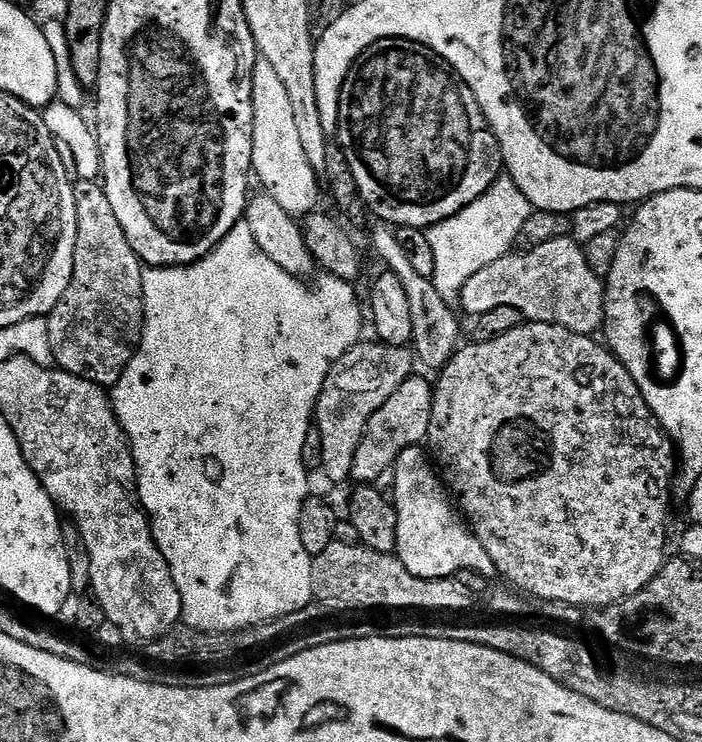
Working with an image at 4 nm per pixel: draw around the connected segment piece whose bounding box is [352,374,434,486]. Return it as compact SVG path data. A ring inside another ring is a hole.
M419 374L408 377L386 402L382 402L380 409L370 418L366 426L366 434L358 446L358 454L354 454L352 480L360 486L372 486L391 473L396 464L398 454L407 448L423 445L428 439L430 430L430 414L432 413L432 394L434 384L431 379L423 380Z

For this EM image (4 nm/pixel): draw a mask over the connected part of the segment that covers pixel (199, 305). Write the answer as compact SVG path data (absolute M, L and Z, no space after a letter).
M247 230L226 234L223 242L198 262L182 268L145 267L142 274L144 337L130 366L126 366L122 378L111 389L110 399L134 454L140 505L152 523L156 545L170 566L174 586L178 586L184 611L182 620L189 629L197 628L203 634L240 634L246 628L294 614L313 603L314 557L302 546L300 533L302 506L310 495L310 473L302 464L302 446L306 443L307 431L314 427L316 403L330 370L352 347L361 343L364 324L366 328L366 312L356 301L356 292L352 289L355 287L333 276L325 275L323 279L317 288L307 288L301 277L288 276L278 262L270 262L270 258L262 254L258 242L254 242Z

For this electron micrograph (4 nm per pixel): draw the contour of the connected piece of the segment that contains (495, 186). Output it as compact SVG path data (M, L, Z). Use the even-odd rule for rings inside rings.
M504 174L489 186L484 196L470 202L470 206L448 220L427 229L430 250L434 250L436 288L444 288L444 284L448 284L448 288L456 288L461 292L466 282L470 282L470 278L478 274L478 270L509 255L518 238L518 230L526 226L526 218L530 218L533 210L526 194L518 190L511 176Z

